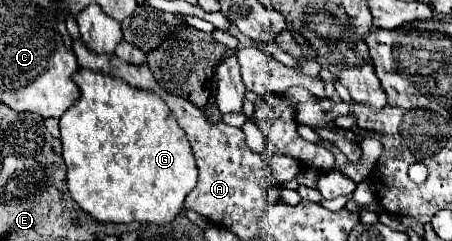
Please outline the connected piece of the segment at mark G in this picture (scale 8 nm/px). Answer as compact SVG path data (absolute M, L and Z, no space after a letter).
M80 68L72 74L80 88L80 98L60 118L60 140L68 166L68 188L82 210L100 222L140 222L166 224L182 210L182 202L198 180L198 168L186 134L162 98L150 90L134 88L122 78Z

